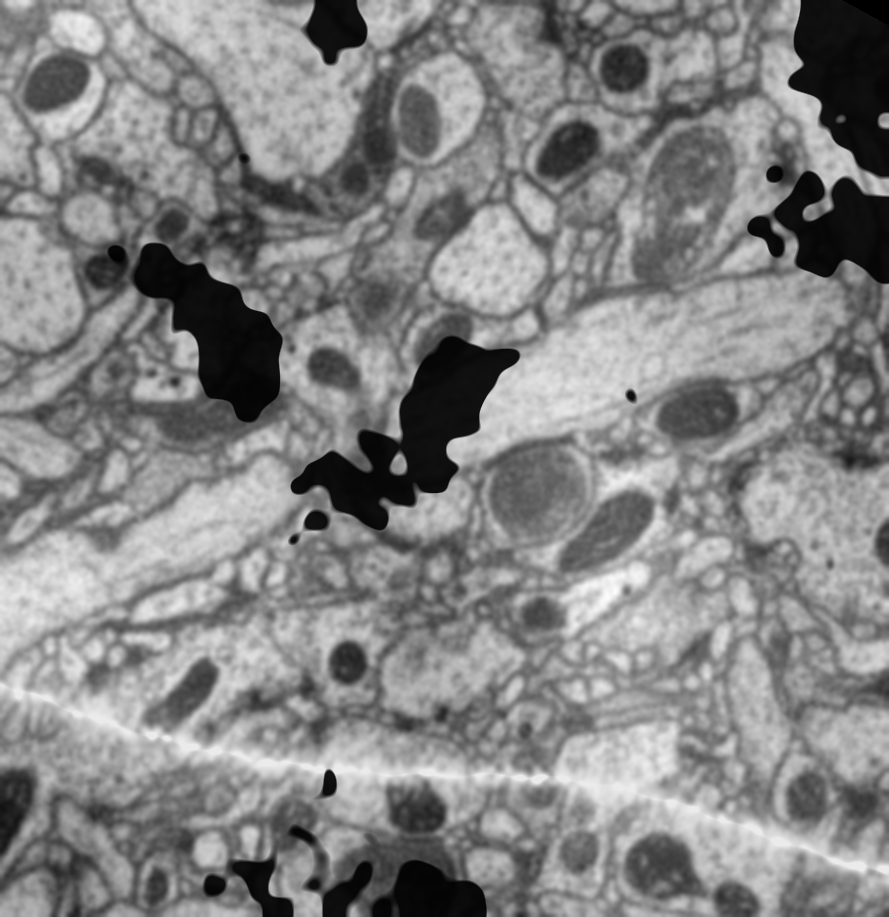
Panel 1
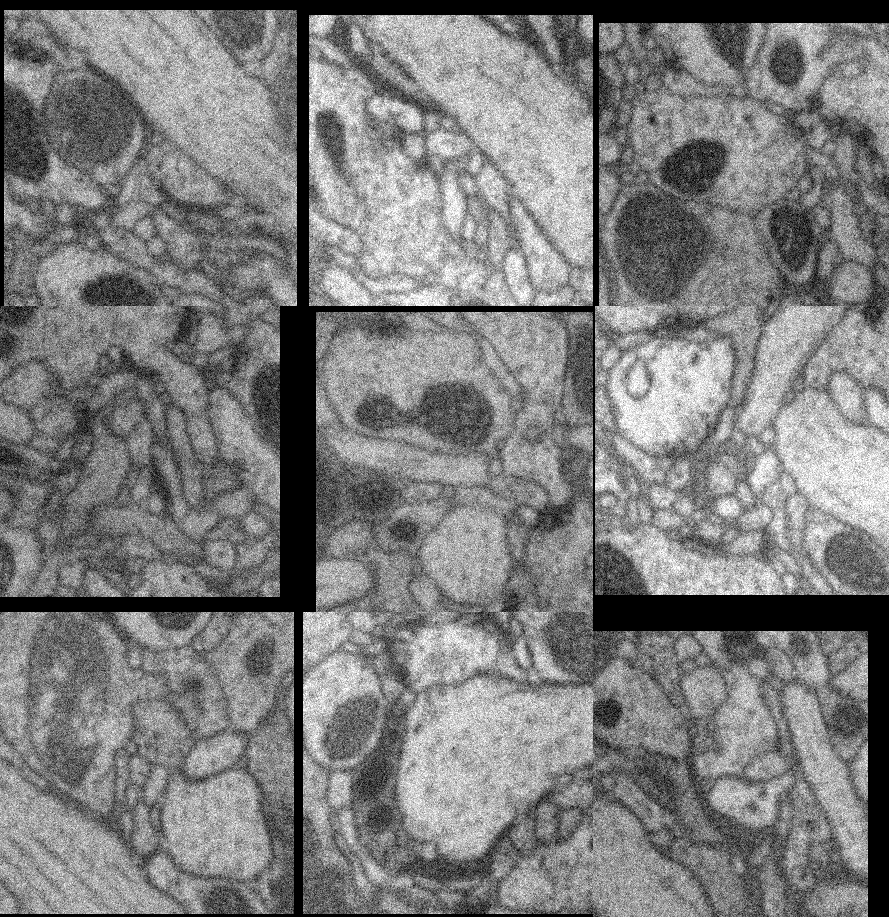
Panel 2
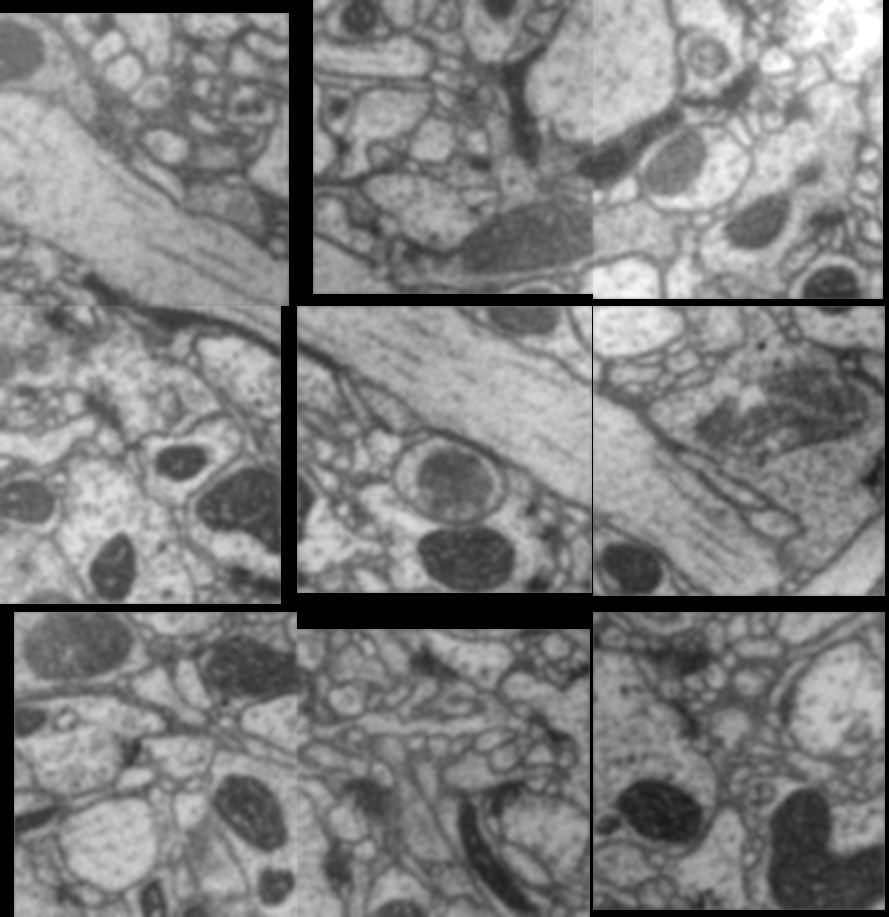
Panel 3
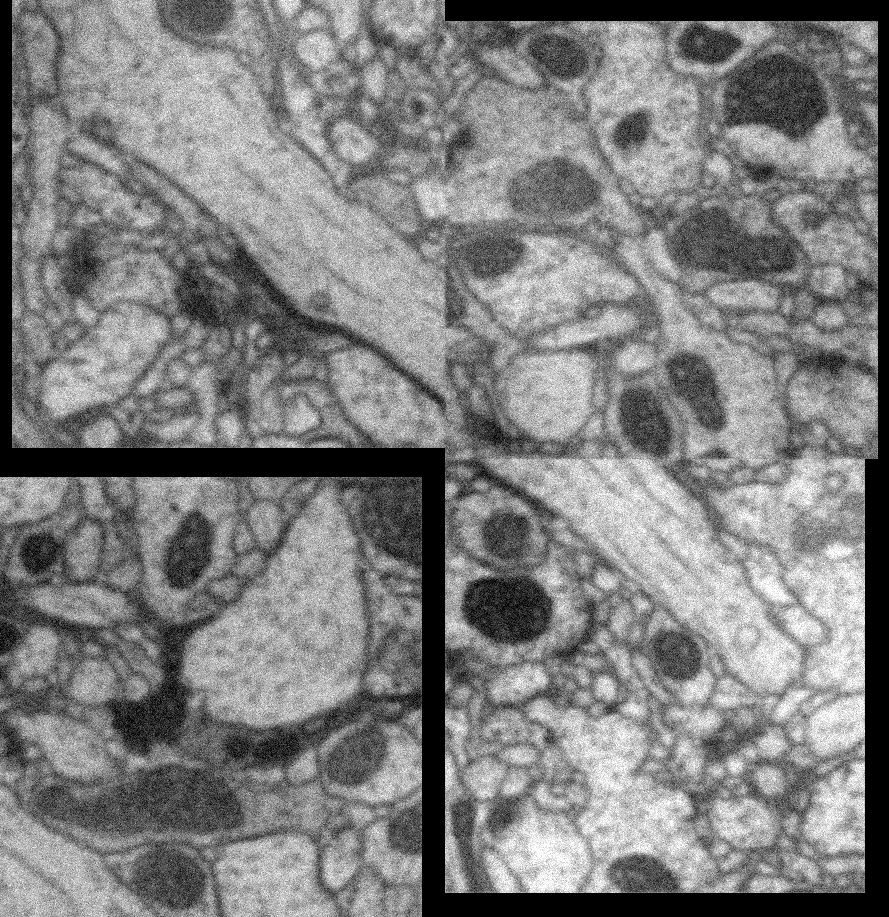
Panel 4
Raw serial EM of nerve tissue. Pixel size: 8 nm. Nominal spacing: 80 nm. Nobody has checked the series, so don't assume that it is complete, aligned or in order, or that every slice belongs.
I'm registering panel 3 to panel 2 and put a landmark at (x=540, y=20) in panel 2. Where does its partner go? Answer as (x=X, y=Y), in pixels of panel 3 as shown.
(x=141, y=145)

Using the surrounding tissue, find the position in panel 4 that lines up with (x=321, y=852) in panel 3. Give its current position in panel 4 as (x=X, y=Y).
(x=775, y=427)

